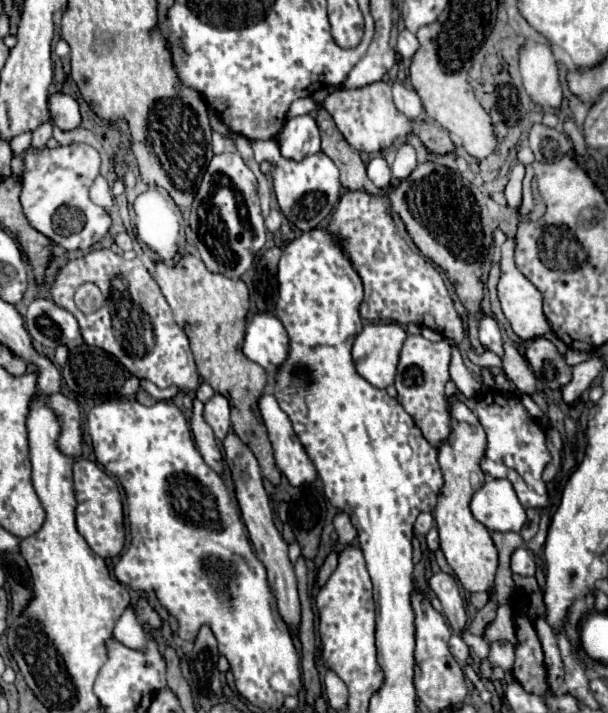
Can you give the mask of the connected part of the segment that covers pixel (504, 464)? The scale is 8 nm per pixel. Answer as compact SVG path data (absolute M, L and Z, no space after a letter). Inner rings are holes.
M498 392L478 400L476 416L488 436L482 470L492 478L508 478L524 508L546 508L548 492L542 480L542 470L552 456L546 448L546 432L540 422L528 416L526 408L518 398L506 398Z

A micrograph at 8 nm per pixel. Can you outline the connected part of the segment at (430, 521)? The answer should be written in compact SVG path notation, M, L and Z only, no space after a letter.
M420 514L416 518L416 524L414 524L414 532L416 534L428 534L428 530L434 526L434 518L432 514Z

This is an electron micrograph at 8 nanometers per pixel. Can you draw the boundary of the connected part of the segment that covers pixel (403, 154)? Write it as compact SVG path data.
M404 144L396 152L396 160L392 164L392 176L396 178L408 178L412 170L416 168L416 152L410 144Z

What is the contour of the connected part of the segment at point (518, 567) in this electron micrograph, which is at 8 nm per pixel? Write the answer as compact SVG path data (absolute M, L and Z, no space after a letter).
M524 546L516 548L512 554L512 572L520 576L534 576L536 564L534 564L534 554L526 550Z

